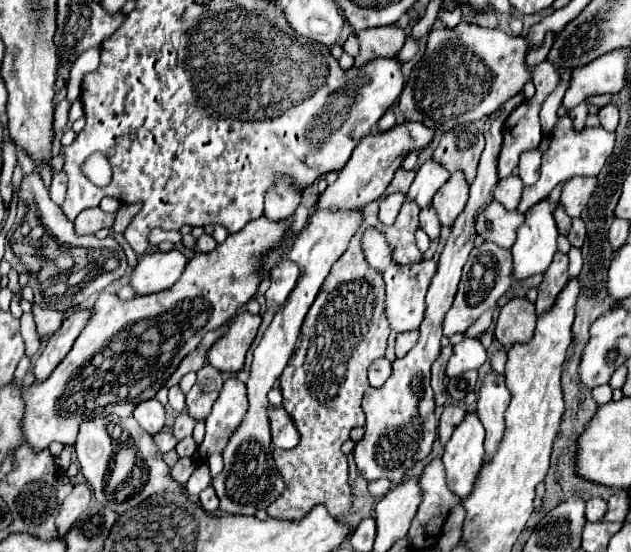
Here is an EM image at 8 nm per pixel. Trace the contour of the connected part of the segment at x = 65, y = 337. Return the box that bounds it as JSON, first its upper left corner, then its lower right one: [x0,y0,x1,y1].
[33,309,93,383]

